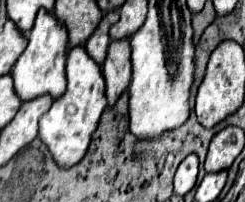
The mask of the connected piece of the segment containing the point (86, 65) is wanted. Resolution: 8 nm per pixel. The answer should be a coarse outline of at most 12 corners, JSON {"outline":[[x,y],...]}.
{"outline":[[69,50],[67,92],[41,116],[57,166],[83,160],[107,106],[101,66]]}

